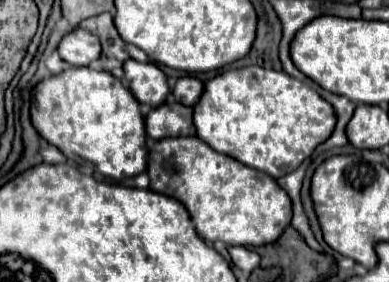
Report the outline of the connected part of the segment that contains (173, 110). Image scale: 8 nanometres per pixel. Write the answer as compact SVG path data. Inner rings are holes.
M165 101L163 105L149 111L149 115L145 117L145 129L153 139L195 135L193 109L177 101Z

